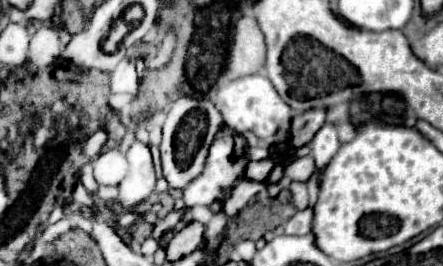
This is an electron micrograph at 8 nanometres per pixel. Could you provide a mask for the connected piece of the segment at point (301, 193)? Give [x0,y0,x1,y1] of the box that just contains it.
[287,181,309,209]

